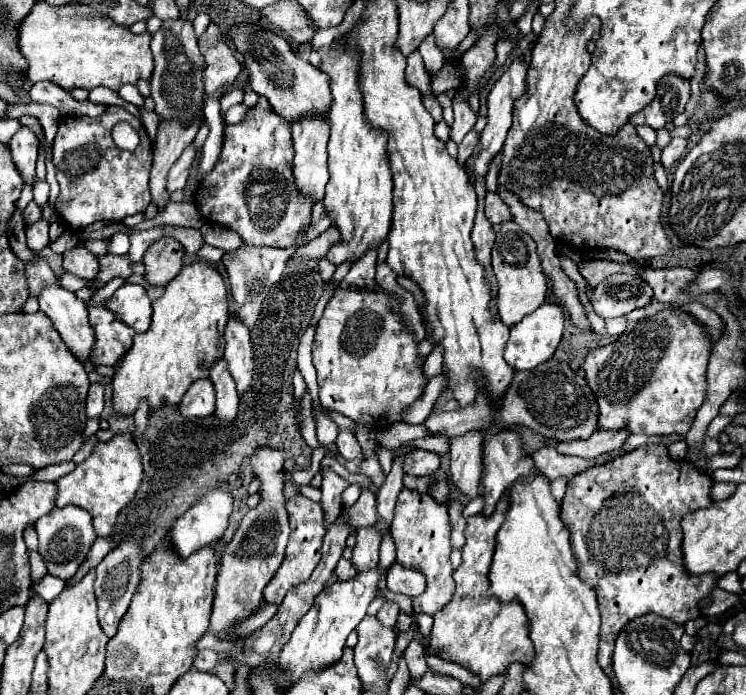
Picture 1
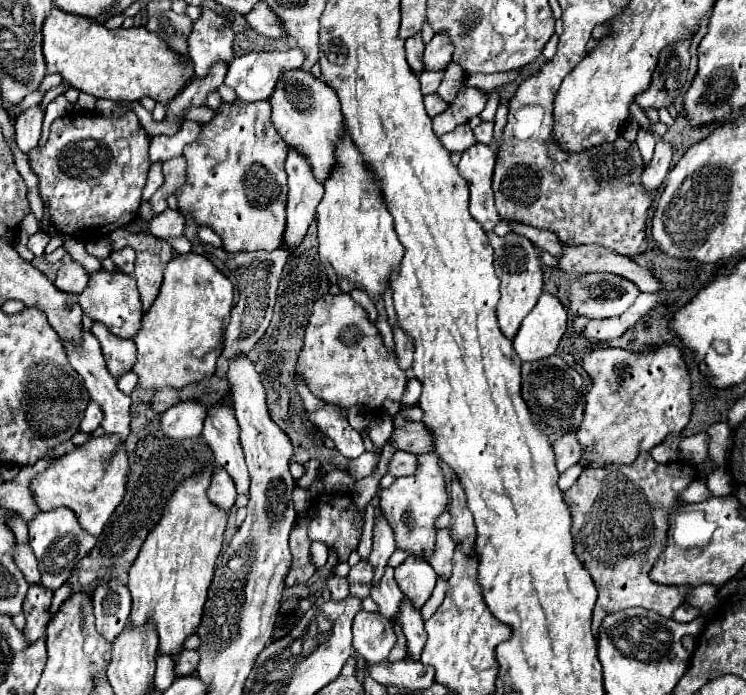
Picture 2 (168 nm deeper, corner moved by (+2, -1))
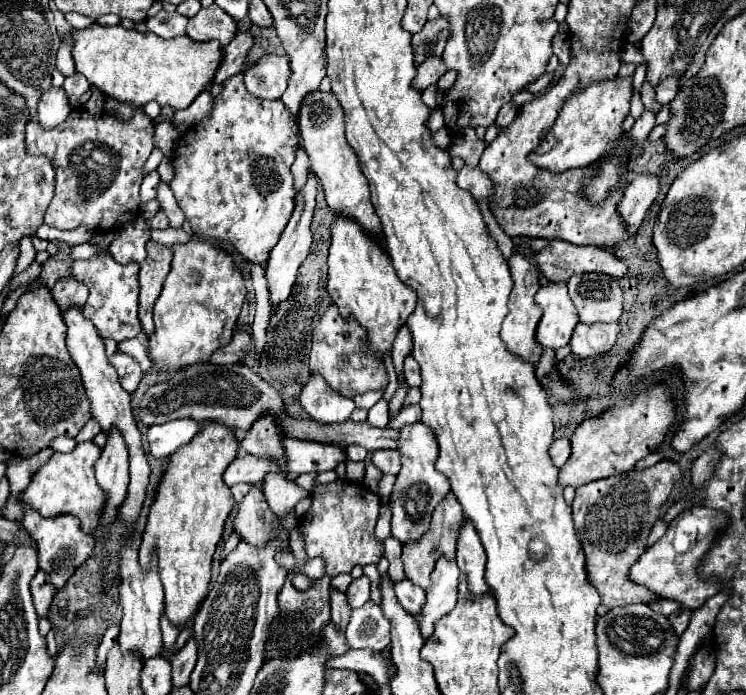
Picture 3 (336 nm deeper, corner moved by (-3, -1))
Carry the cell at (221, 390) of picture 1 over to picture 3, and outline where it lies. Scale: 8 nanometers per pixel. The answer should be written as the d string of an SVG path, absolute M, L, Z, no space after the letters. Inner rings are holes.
M253 485L237 509L233 531L239 535L241 541L253 547L265 547L269 541L275 539L275 529L275 513L271 513L263 493Z

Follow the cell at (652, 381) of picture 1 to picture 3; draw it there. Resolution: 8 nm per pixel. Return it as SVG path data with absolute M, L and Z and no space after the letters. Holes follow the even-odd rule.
M655 385L635 399L619 401L613 409L599 417L583 421L571 437L571 459L559 469L561 487L581 487L589 481L605 479L617 473L627 473L633 465L655 451L665 439L675 417L675 405L671 403L671 391L667 385Z

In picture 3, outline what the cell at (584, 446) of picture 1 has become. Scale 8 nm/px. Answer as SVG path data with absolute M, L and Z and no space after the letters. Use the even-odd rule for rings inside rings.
M555 439L549 447L549 455L551 455L551 461L553 461L555 467L563 467L565 461L569 459L569 455L571 455L569 439Z

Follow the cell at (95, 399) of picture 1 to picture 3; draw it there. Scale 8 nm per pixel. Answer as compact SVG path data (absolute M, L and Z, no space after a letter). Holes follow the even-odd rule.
M89 419L87 421L87 425L79 431L79 435L75 437L75 441L77 443L83 443L83 441L91 441L97 433L101 431L101 427L99 427L99 423L95 423L95 419Z

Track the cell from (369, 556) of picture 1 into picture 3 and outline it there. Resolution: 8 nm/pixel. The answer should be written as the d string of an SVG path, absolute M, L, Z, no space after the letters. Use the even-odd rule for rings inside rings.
M363 575L359 579L353 579L353 583L347 589L347 603L351 609L357 609L369 601L369 579Z

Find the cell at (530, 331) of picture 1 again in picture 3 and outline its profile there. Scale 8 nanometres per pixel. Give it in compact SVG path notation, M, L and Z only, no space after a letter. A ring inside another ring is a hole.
M563 281L543 285L535 295L535 303L543 309L543 319L537 327L537 341L551 349L565 347L579 323L567 285Z

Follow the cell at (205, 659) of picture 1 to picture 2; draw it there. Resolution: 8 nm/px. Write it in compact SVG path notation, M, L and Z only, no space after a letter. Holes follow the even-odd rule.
M184 649L184 651L180 653L180 657L176 659L174 673L176 673L176 675L192 675L192 673L196 673L196 669L198 669L198 659L200 659L198 651L188 651L188 649Z

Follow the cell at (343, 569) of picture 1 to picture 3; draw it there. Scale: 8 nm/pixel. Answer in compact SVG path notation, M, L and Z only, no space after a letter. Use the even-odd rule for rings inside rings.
M331 589L331 621L335 623L335 627L339 627L339 631L347 627L349 615L351 615L351 607L345 599L345 593Z

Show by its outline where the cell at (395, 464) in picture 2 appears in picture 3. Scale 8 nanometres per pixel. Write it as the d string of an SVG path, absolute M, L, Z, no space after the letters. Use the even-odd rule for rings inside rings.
M381 449L381 451L373 451L371 457L373 465L381 471L381 473L391 473L397 475L401 469L401 461L399 461L399 453L395 449Z

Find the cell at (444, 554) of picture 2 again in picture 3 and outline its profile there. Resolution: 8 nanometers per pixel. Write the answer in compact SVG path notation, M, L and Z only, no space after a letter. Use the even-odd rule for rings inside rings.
M441 557L439 563L435 565L435 571L431 573L431 583L427 587L427 601L417 619L419 631L425 641L433 635L435 621L455 607L457 579L459 579L457 563Z

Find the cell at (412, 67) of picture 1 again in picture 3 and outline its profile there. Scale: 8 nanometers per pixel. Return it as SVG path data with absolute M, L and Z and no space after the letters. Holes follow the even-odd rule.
M437 17L427 21L425 27L413 35L413 51L415 51L415 65L421 65L427 57L441 57L449 35L447 17Z

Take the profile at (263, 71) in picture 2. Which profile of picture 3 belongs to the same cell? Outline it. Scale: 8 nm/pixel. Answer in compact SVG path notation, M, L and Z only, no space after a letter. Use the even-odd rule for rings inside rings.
M265 55L257 65L253 65L245 75L245 87L259 99L281 99L287 89L287 79L291 75L287 57Z

